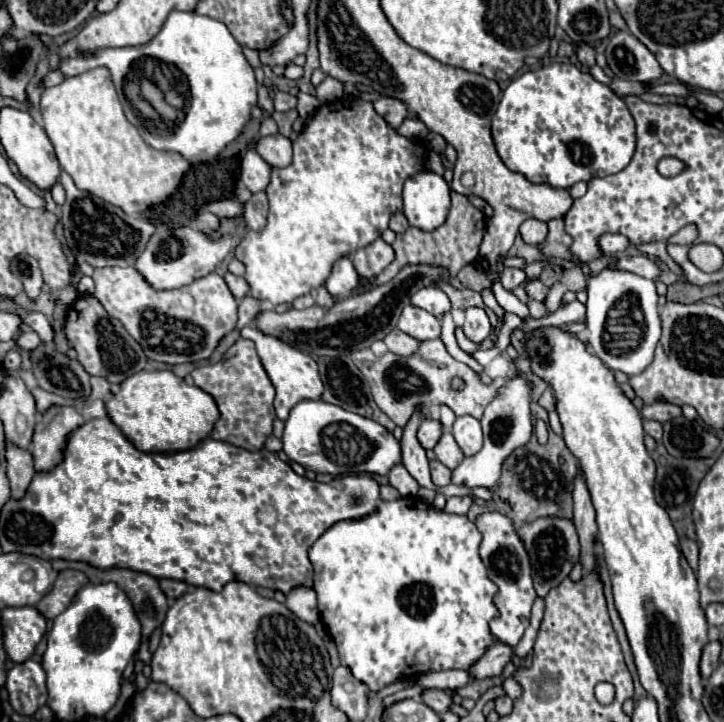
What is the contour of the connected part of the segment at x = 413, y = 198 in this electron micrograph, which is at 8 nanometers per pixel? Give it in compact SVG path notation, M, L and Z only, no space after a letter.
M418 172L404 182L402 212L410 226L420 230L436 230L450 210L450 186L434 172Z

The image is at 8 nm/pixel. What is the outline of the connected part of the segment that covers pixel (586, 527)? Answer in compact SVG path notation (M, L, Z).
M578 472L574 478L574 490L572 490L572 500L574 500L574 524L580 536L580 544L582 544L582 554L580 554L580 562L584 564L584 572L594 570L594 538L596 538L596 510L590 502L590 494L584 482L584 476Z

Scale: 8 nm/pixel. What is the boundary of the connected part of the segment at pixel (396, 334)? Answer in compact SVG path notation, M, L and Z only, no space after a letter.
M394 328L394 330L384 338L384 342L386 342L386 346L388 346L390 352L400 354L400 356L410 356L410 354L414 354L414 352L418 350L418 344L420 344L416 338L412 338L410 334L406 334L406 332L398 330L398 328Z

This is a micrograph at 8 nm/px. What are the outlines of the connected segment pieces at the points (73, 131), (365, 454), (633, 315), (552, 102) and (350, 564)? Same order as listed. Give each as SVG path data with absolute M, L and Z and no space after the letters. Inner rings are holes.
M104 66L86 70L72 78L64 78L58 86L46 88L42 92L40 112L44 118L44 130L46 130L48 138L52 138L52 146L56 150L60 168L72 176L74 184L80 190L86 190L122 210L126 210L128 214L138 212L140 208L150 208L154 204L164 202L168 196L174 194L184 172L190 168L188 160L182 154L154 150L152 146L148 146L142 140L136 126L132 126L128 122L128 118L124 116L124 110L122 110L116 90L114 90L110 72Z
M302 400L296 404L284 428L284 452L290 460L302 464L316 474L380 474L386 476L392 466L402 464L400 442L382 424L342 410L324 400ZM352 460L352 464L350 464Z
M604 268L598 276L588 278L588 344L594 354L610 368L626 376L640 374L654 358L654 348L660 338L658 294L654 280L642 278L626 270Z
M562 62L528 70L510 82L510 86L502 92L502 100L492 118L492 138L498 156L510 170L524 174L530 182L554 188L570 188L580 180L588 182L596 176L608 176L624 170L634 156L636 146L634 118L624 100L606 84L594 80L592 74L584 74L576 66Z
M398 498L392 502L380 502L372 514L368 514L360 520L340 520L336 524L332 524L312 544L310 562L314 566L314 590L318 594L320 618L326 624L330 636L334 638L334 642L338 646L342 664L350 666L354 678L366 682L372 692L378 692L380 688L400 680L404 674L418 676L418 674L424 674L430 670L450 670L450 668L468 670L482 656L482 650L486 650L486 646L490 646L494 642L488 622L494 618L494 614L498 614L498 610L494 610L494 602L492 602L492 598L496 594L496 586L486 578L486 570L484 570L480 554L478 554L480 540L482 540L482 534L478 534L478 528L466 516L446 514L446 512L436 510L434 506L426 504L420 498Z

